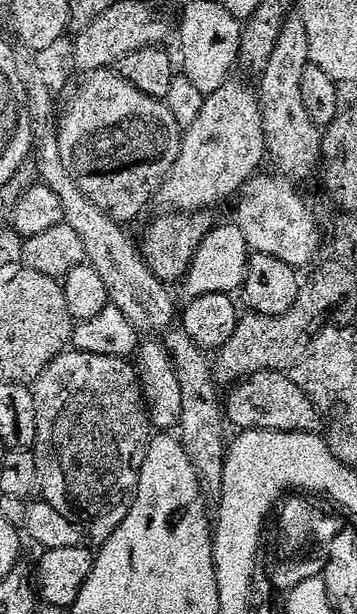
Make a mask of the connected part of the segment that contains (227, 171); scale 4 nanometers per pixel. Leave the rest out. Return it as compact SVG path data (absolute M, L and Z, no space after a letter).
M230 85L217 87L214 95L207 97L200 114L185 127L180 156L160 187L163 203L178 198L186 206L201 206L204 212L209 211L217 202L233 199L259 173L258 165L267 161L259 99L253 89Z

